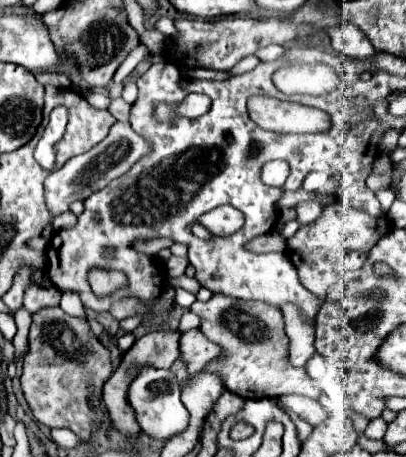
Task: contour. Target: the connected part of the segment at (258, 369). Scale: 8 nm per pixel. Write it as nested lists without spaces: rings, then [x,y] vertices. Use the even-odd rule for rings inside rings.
[[[213,294],[207,302],[195,300],[191,304],[191,310],[201,316],[201,326],[199,330],[215,344],[221,346],[221,350],[227,352],[227,360],[219,364],[219,372],[225,380],[227,390],[233,394],[245,398],[245,400],[259,400],[259,398],[279,398],[283,394],[305,394],[305,386],[309,384],[309,376],[303,368],[295,368],[289,362],[289,338],[283,330],[283,314],[279,308],[273,308],[265,302],[243,302],[243,300],[233,300],[231,296],[225,294]]]

